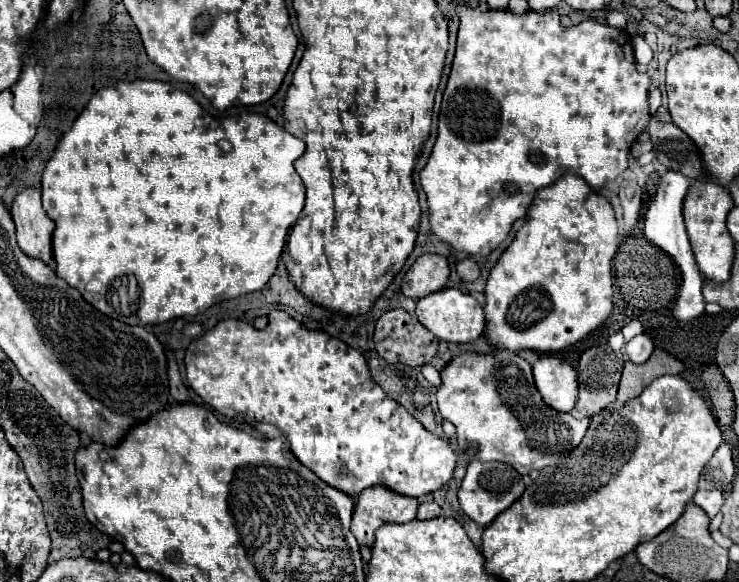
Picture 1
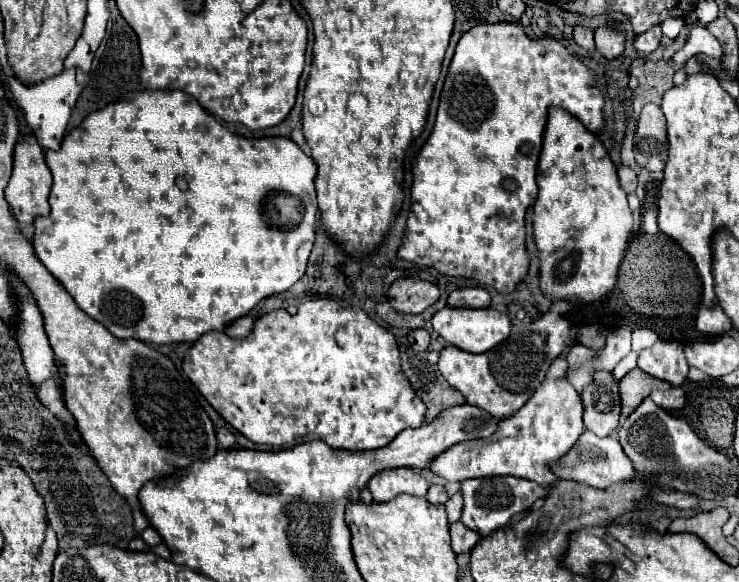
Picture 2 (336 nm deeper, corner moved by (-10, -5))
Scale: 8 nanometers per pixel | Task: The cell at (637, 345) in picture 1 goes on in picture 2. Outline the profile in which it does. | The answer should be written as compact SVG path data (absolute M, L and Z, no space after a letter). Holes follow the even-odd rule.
M656 341L638 355L638 367L672 387L680 387L688 375L684 345L676 341Z

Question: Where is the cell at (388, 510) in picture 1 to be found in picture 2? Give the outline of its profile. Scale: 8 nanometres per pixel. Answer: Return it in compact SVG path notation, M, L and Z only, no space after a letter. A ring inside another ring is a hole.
M390 469L380 471L368 483L368 489L376 501L390 501L400 493L410 493L416 497L424 497L428 491L428 481L414 469Z

